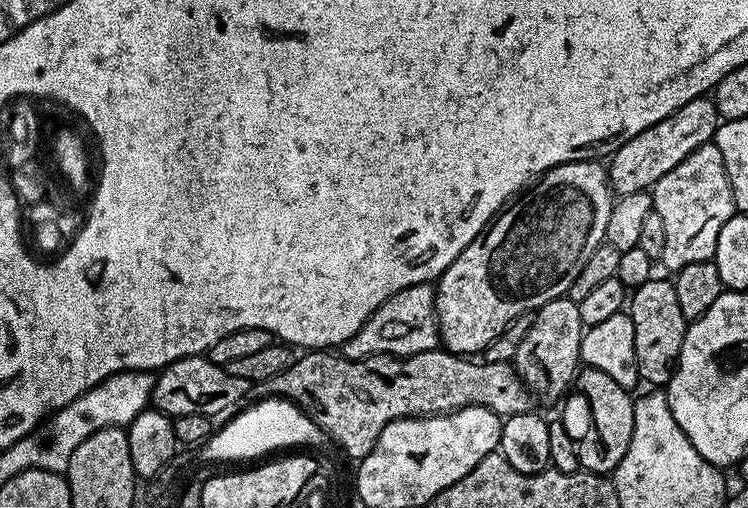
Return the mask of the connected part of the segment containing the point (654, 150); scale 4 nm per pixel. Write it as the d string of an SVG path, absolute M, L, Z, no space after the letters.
M702 95L686 102L686 106L662 118L662 122L642 130L642 134L634 134L630 142L626 142L618 151L612 153L606 164L608 185L617 197L651 190L658 178L662 178L662 174L670 174L670 170L674 170L674 166L678 166L682 158L694 154L698 146L713 143L721 123L722 117L716 108L715 99Z

